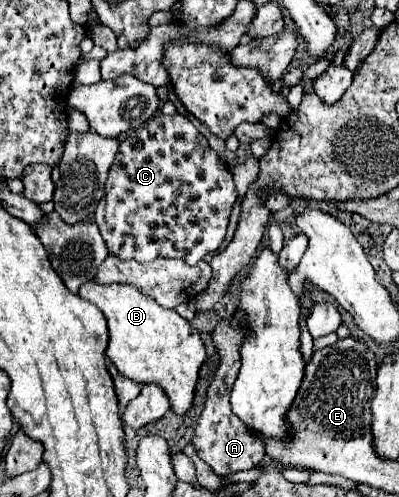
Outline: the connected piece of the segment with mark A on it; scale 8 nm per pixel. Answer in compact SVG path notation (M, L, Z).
M221 320L215 330L211 332L213 344L217 348L219 354L219 366L217 372L207 388L207 400L205 400L205 408L199 416L195 434L193 434L193 446L197 450L197 456L211 466L211 470L217 476L229 476L233 472L239 470L251 470L255 466L259 466L259 462L265 458L265 444L261 442L259 436L255 436L245 422L241 422L229 406L229 390L237 378L237 370L241 366L241 358L239 358L239 344L245 338L245 334L249 334L247 326L241 326L239 320Z

